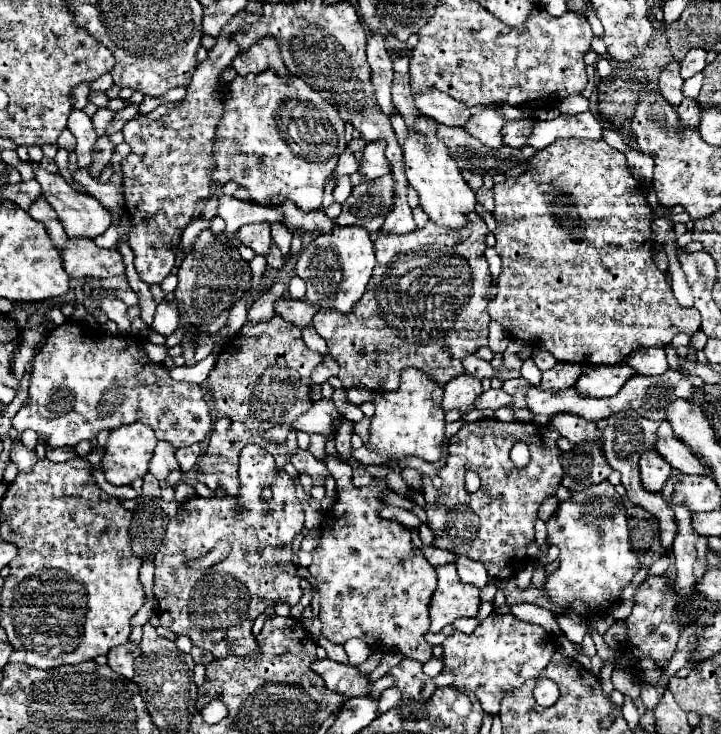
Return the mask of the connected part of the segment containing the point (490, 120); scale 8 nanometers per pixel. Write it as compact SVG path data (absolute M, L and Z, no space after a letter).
M483 110L481 114L473 114L465 124L463 130L477 138L481 144L489 148L503 146L501 142L501 128L505 124L505 118L499 110Z

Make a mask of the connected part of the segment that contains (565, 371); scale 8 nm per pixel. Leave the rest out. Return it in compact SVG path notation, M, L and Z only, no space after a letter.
M557 362L555 368L545 370L539 388L543 390L563 390L563 388L571 388L575 386L575 380L581 376L583 366L581 364L567 364L567 362Z

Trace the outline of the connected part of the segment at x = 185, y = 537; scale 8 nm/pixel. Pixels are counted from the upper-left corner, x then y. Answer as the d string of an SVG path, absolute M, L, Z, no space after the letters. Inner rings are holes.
M249 444L249 446L245 446L245 448L241 450L239 454L238 476L241 485L237 496L225 496L225 498L201 498L201 496L195 496L195 498L191 498L191 500L179 504L179 510L177 510L175 518L173 518L173 520L169 522L169 526L167 526L167 536L165 536L165 540L161 542L161 546L159 546L157 554L155 554L153 594L155 594L155 598L157 598L157 616L159 616L163 628L169 628L169 630L175 632L175 634L185 634L185 636L189 636L195 646L209 650L215 658L239 656L239 658L250 658L252 661L259 661L259 647L256 637L252 633L255 618L257 618L259 614L263 614L267 608L277 606L277 604L289 604L289 606L293 606L293 604L299 602L299 598L301 598L301 594L303 594L303 590L301 590L301 586L299 586L299 580L301 580L301 578L299 578L297 570L293 568L293 564L291 564L293 538L295 538L295 536L301 532L301 528L303 528L303 508L301 508L301 502L299 502L297 496L295 496L295 484L293 484L293 480L289 478L289 474L283 472L283 470L277 472L273 456L267 454L263 448L257 448L255 444ZM265 487L273 488L273 500L271 500L269 504L261 502L261 492ZM219 540L227 540L227 542L231 544L231 554L229 554L225 560L217 562L215 566L211 566L211 568L207 568L207 570L193 570L193 568L187 566L187 562L189 562L191 558L201 558L201 556L207 554Z

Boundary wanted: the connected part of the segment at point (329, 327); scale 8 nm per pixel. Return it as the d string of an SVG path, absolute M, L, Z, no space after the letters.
M473 210L471 216L467 216L467 228L459 228L459 230L451 230L451 228L443 228L437 226L433 222L429 222L423 228L415 228L413 232L407 232L403 236L391 236L383 230L377 232L373 246L375 246L375 254L377 254L377 266L373 270L371 276L371 284L367 284L367 292L363 294L363 300L359 300L359 304L355 304L353 312L349 312L347 316L343 316L341 312L331 312L327 308L319 308L315 314L315 320L311 322L311 326L317 330L317 334L327 342L327 348L331 352L331 356L339 362L341 370L339 370L339 380L347 386L347 388L365 388L371 392L391 392L399 388L399 376L405 368L419 368L421 372L431 374L433 380L439 380L439 384L447 384L451 378L465 374L465 368L461 366L461 360L473 352L477 352L479 348L487 346L487 326L489 326L489 314L487 314L487 302L483 300L483 294L489 290L491 286L491 276L489 276L489 266L485 260L485 236L487 236L487 224L483 222L483 218Z

